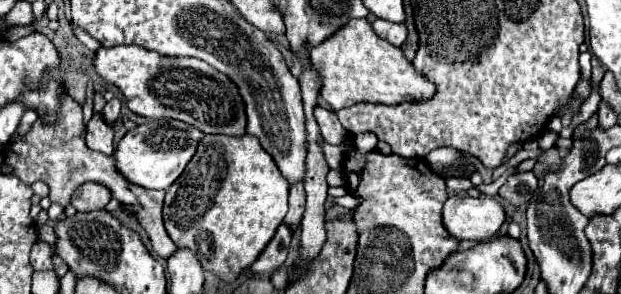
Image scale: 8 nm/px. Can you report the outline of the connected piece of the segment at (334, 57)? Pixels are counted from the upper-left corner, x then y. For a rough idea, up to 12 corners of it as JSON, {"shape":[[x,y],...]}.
{"shape":[[351,19],[315,47],[333,111],[431,99],[399,47]]}

